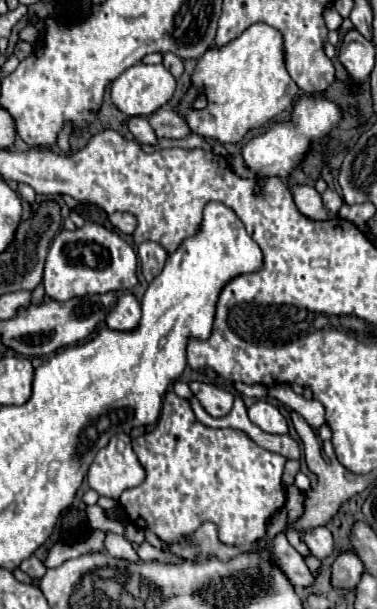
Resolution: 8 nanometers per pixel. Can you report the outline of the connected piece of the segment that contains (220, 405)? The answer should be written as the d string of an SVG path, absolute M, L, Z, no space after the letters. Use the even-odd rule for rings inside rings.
M190 382L190 390L192 394L200 400L200 404L204 406L204 410L214 416L214 418L222 418L226 414L230 414L232 410L232 402L234 402L234 396L224 390L224 388L218 388L216 384L208 384L208 382Z

